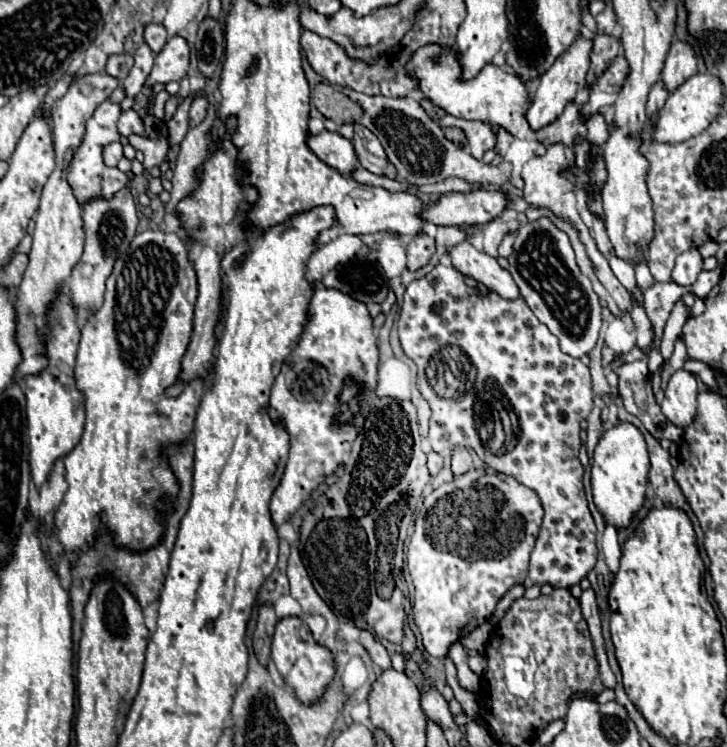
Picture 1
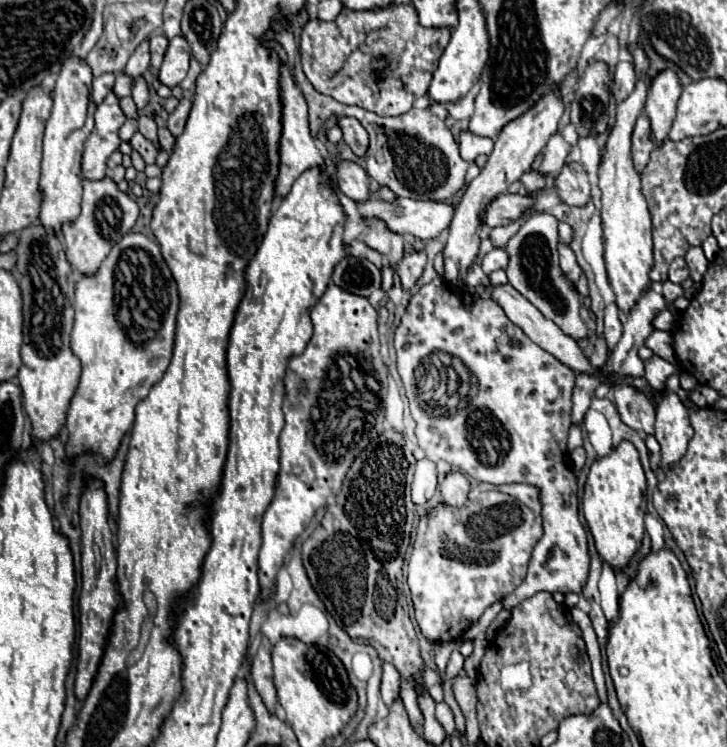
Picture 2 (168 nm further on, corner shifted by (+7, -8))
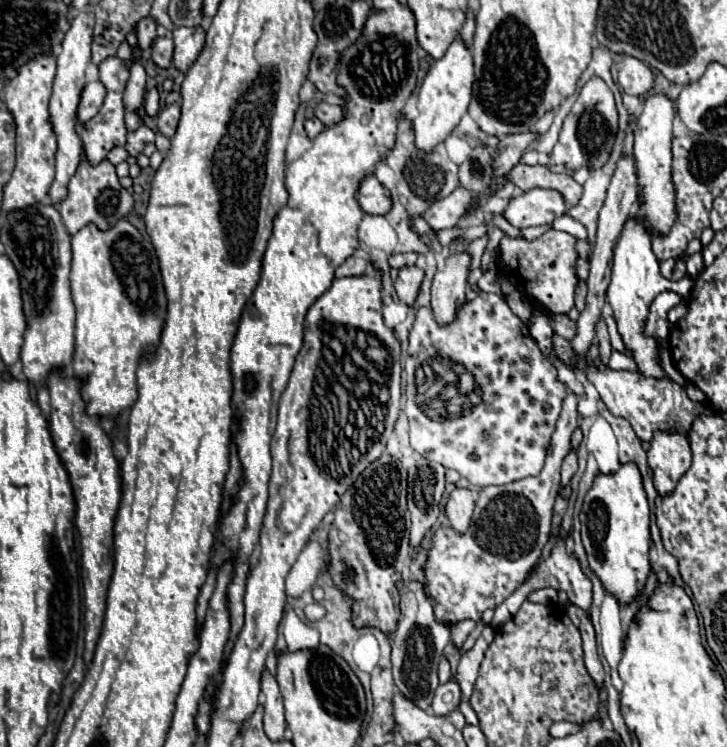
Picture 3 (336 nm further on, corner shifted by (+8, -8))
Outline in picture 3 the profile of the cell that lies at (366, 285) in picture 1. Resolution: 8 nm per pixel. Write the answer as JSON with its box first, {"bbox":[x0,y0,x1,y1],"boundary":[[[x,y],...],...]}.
{"bbox":[336,257,368,277],"boundary":[[[348,257],[342,265],[336,267],[336,277],[350,277],[350,275],[360,275],[364,273],[364,269],[368,269],[368,261],[362,257]]]}

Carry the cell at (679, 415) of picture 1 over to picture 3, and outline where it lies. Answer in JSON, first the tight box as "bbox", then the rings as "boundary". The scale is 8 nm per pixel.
{"bbox":[648,431,692,495],"boundary":[[[658,431],[648,449],[648,465],[658,495],[670,495],[692,461],[690,441],[682,433]]]}

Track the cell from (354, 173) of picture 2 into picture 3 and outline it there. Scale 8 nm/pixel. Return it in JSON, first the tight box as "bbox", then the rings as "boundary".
{"bbox":[360,175,392,215],"boundary":[[[374,175],[360,185],[360,207],[370,215],[386,215],[392,209],[392,199]]]}

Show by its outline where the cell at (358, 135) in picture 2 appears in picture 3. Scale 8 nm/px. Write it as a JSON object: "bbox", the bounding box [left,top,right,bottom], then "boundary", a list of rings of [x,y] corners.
{"bbox":[314,101,344,125],"boundary":[[[320,101],[314,107],[314,115],[324,123],[324,125],[334,125],[336,121],[340,121],[340,117],[344,115],[344,111],[338,105],[330,105],[326,101]]]}

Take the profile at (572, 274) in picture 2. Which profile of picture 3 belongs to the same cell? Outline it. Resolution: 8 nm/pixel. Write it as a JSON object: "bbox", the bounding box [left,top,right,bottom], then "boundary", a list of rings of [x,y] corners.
{"bbox":[500,229,576,315],"boundary":[[[548,229],[542,237],[528,241],[524,237],[502,237],[500,241],[500,273],[532,303],[542,307],[550,315],[568,313],[574,307],[576,277],[576,237],[564,231]]]}

